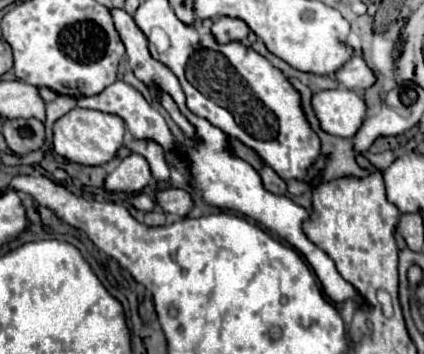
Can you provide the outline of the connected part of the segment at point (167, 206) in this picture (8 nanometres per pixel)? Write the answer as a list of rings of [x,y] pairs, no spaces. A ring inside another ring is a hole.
[[[174,187],[156,191],[154,201],[156,201],[156,207],[160,207],[164,213],[176,213],[180,217],[186,217],[186,213],[192,209],[190,195],[182,189],[174,189]]]

